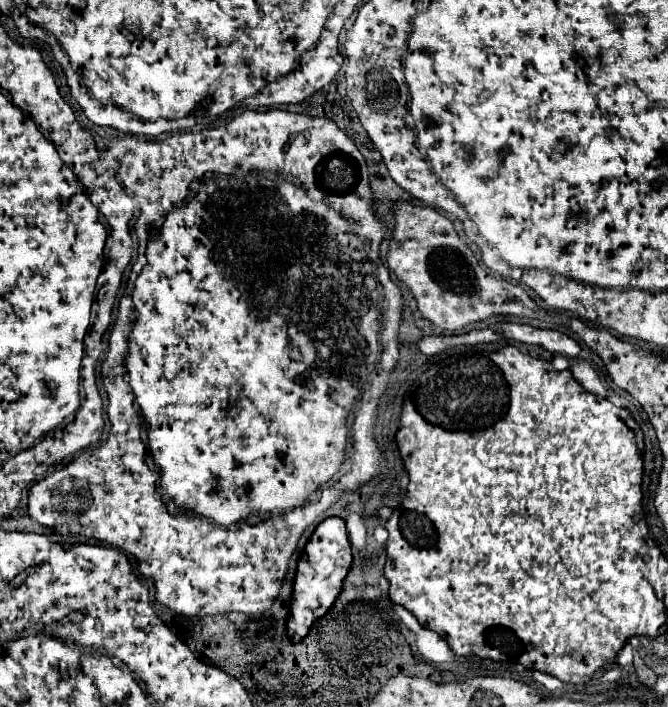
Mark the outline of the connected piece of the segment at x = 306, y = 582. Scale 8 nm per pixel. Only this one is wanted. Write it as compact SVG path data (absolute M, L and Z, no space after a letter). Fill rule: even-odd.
M331 518L323 524L317 526L317 530L313 532L313 536L309 538L305 552L297 564L297 576L295 576L295 584L293 584L293 602L291 602L291 616L287 620L287 634L289 640L293 644L301 642L311 624L315 620L319 620L323 616L323 612L327 612L343 586L343 580L347 576L347 570L351 570L351 544L347 538L347 528L345 528L345 520L341 518Z

